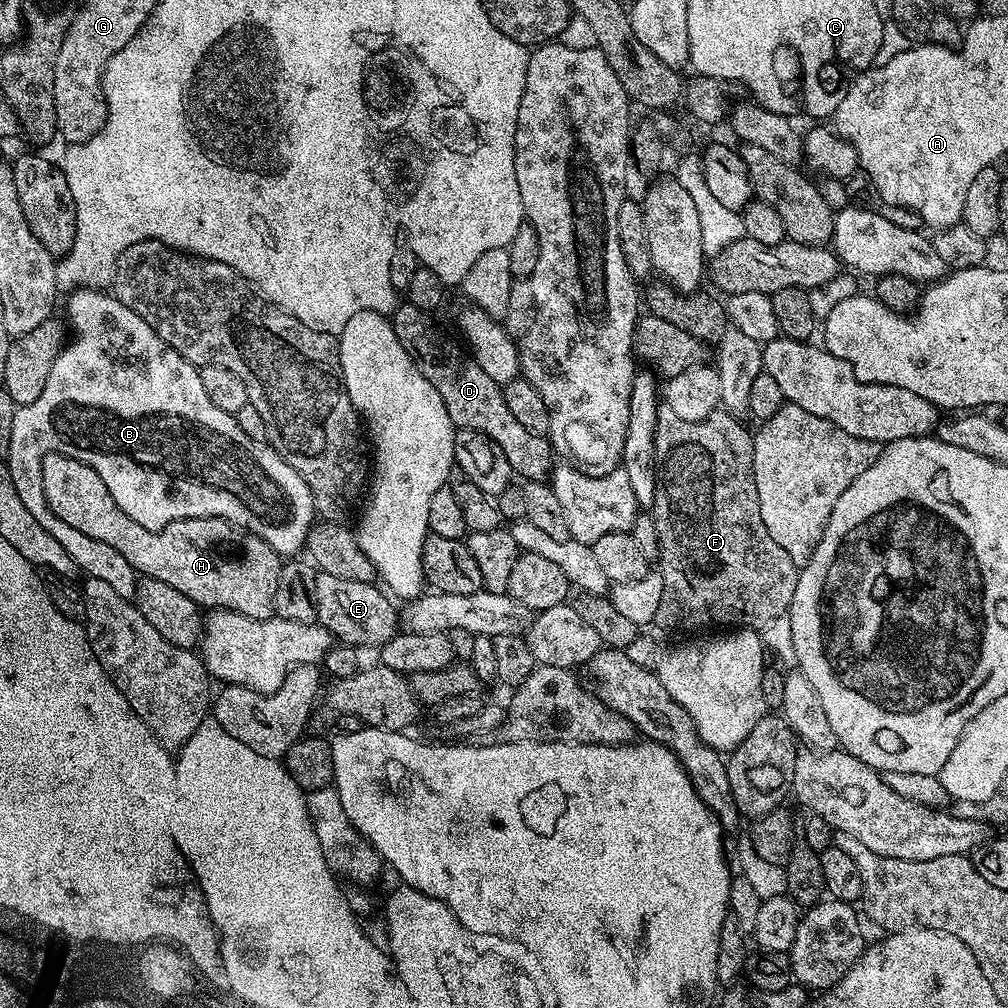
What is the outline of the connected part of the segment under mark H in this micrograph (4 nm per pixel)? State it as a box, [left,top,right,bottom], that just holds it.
[42,452,282,620]

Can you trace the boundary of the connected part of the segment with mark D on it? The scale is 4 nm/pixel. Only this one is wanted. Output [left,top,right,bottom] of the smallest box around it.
[390,302,554,481]

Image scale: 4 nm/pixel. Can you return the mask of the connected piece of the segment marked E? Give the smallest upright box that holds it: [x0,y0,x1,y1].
[316,572,398,644]

